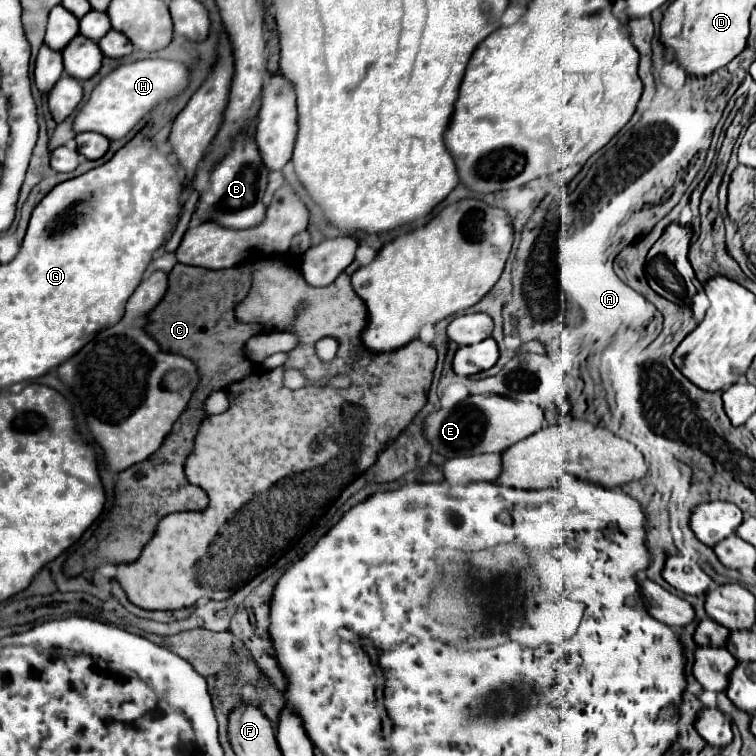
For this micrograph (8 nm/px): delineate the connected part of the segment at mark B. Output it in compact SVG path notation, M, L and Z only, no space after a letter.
M236 138L232 152L228 158L224 158L210 176L210 186L200 194L200 204L192 216L192 226L202 222L216 222L226 228L244 230L244 228L256 228L266 218L266 206L262 202L268 170L264 168L258 146L250 138Z

